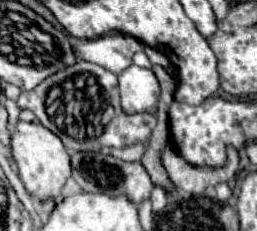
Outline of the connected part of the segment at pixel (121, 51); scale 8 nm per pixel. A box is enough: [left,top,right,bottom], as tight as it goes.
[72,34,144,74]

